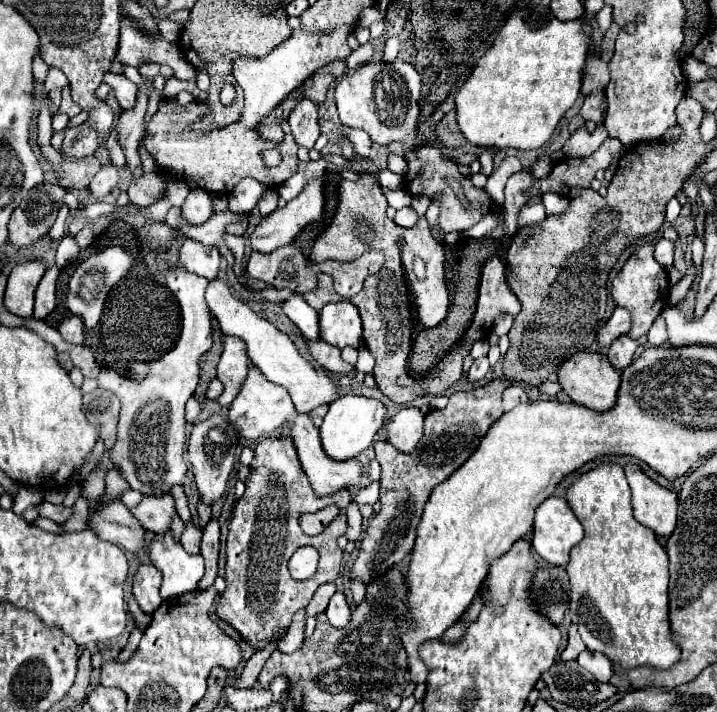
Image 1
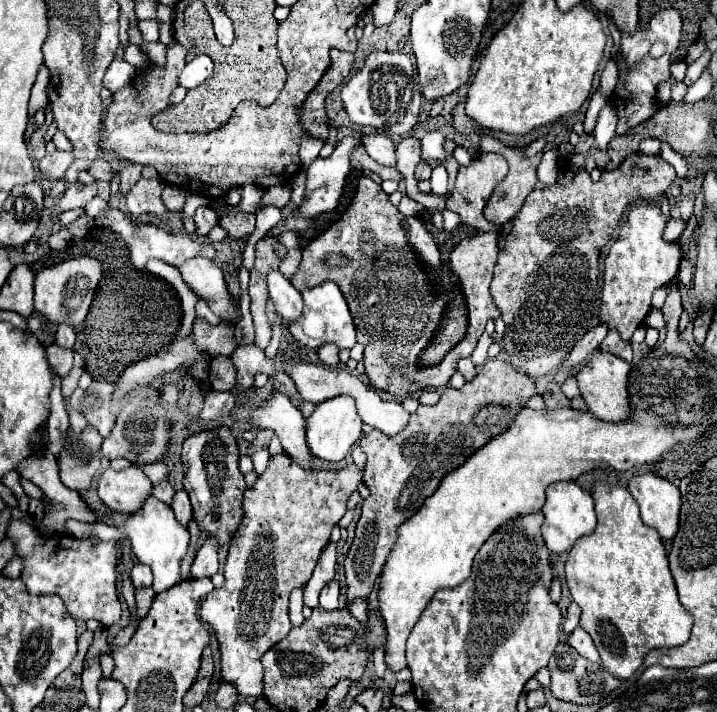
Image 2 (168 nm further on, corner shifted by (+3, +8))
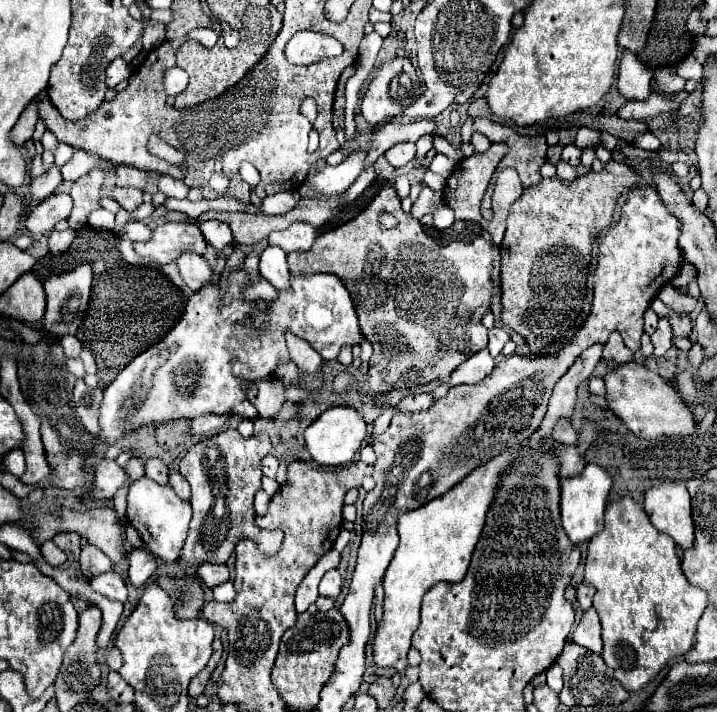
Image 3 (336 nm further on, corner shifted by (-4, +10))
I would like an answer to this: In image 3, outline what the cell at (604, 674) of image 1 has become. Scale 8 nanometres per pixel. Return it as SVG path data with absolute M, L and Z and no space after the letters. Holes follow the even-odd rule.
M590 607L590 609L582 615L582 619L580 619L580 623L578 623L576 631L574 631L574 643L586 647L586 649L592 651L592 653L602 653L600 619L598 619L598 613L596 613L594 607Z

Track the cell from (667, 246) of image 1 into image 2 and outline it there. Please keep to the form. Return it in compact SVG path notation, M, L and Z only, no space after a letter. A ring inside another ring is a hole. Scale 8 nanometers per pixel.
M669 219L667 221L667 227L665 227L665 241L667 243L673 243L673 241L677 241L679 237L681 237L681 233L683 233L683 221L675 221L675 219Z

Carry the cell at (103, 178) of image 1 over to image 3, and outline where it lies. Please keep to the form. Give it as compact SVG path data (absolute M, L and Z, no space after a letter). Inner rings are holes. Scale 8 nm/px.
M52 193L40 201L24 219L24 227L34 235L44 235L54 229L54 225L66 219L72 211L72 199L68 193Z

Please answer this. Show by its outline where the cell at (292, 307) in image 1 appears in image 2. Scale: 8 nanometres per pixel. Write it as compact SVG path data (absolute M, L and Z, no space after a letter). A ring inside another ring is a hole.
M269 271L267 285L269 285L269 297L271 297L277 313L289 323L297 321L303 311L303 297L291 285L291 281L287 281L279 271Z

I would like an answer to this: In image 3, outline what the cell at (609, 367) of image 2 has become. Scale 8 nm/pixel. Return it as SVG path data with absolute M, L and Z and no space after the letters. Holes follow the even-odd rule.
M634 361L626 365L616 365L612 371L608 371L604 383L608 391L606 393L608 407L624 421L624 425L634 435L652 439L662 435L688 437L694 433L696 417L690 411L690 407L680 399L680 393L658 373L648 371L644 365L638 365Z

